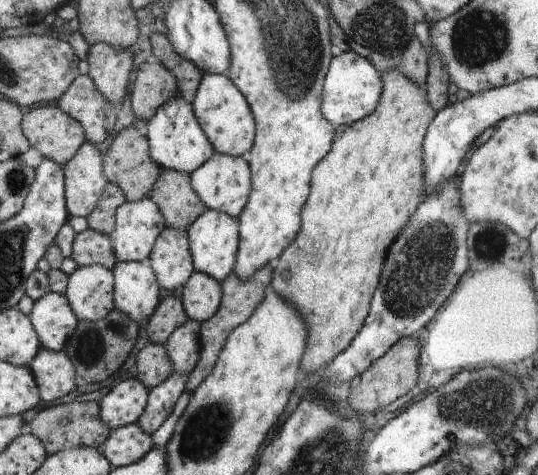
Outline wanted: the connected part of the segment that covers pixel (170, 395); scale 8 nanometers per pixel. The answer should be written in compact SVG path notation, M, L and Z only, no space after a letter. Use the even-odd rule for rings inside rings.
M174 372L165 382L149 389L145 412L137 421L143 431L153 435L173 414L179 397L187 389L188 375Z

